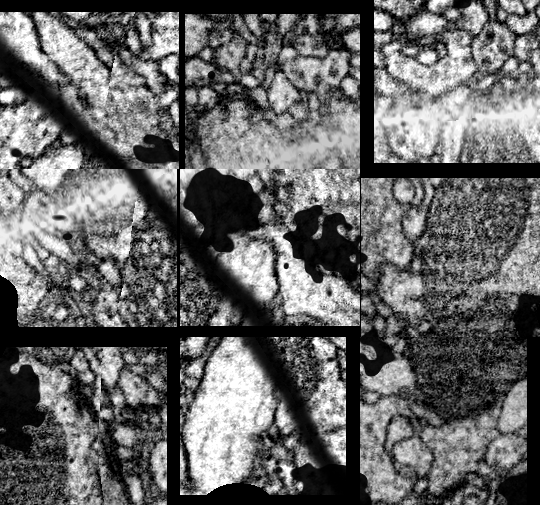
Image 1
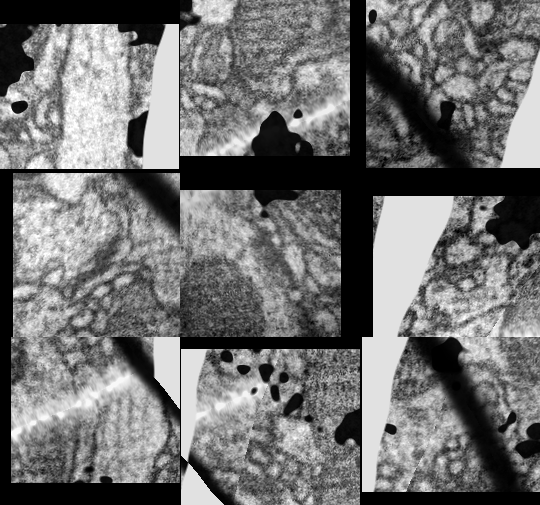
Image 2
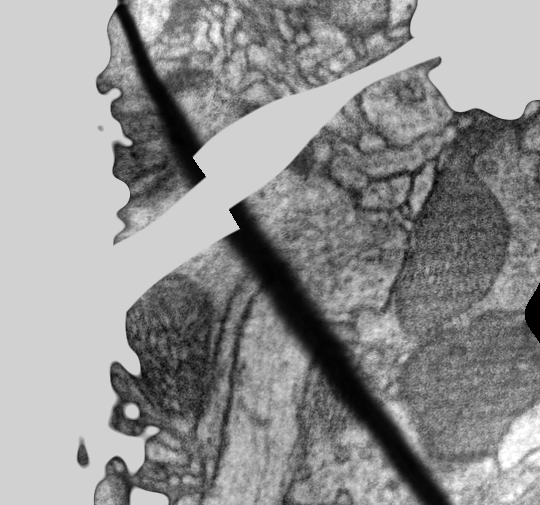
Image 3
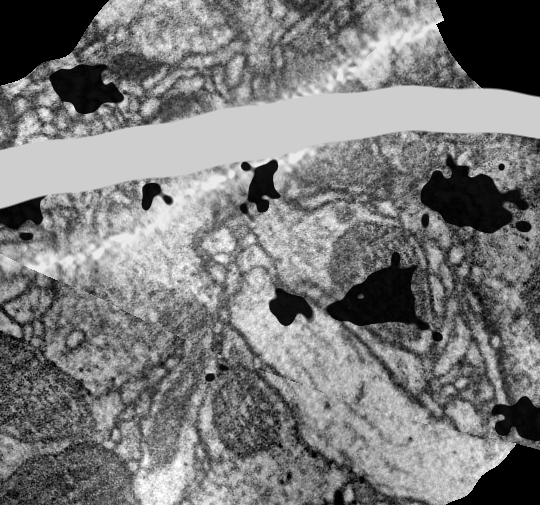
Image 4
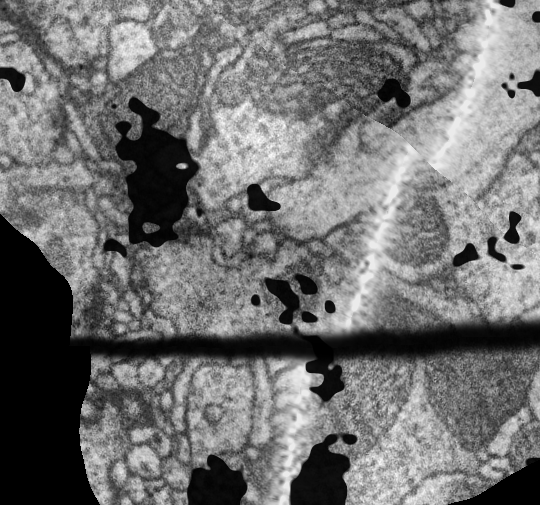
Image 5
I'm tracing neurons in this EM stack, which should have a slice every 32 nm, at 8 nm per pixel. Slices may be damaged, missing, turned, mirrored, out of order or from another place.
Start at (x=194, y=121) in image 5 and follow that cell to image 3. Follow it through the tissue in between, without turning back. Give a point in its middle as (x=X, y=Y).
(x=150, y=161)

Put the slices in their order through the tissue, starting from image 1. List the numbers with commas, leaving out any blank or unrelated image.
1, 2, 3, 4, 5

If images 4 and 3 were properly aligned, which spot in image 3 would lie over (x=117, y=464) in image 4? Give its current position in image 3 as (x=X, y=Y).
(x=411, y=375)

